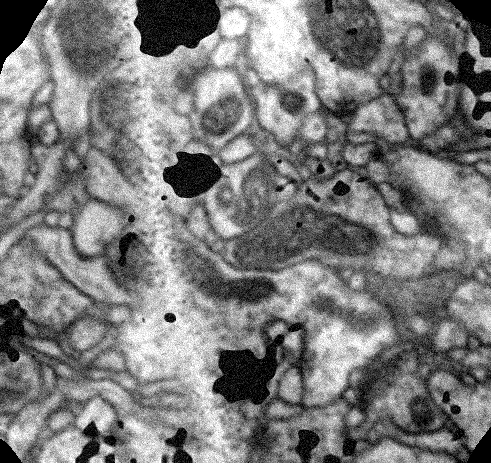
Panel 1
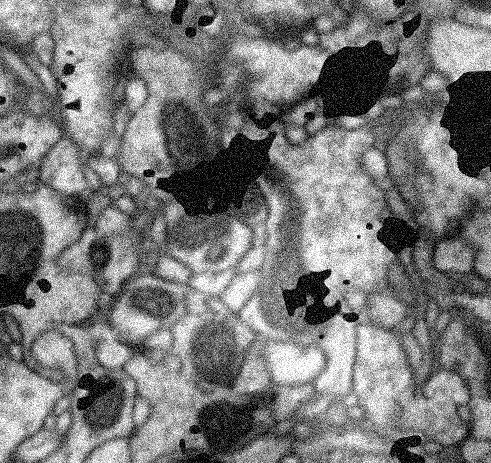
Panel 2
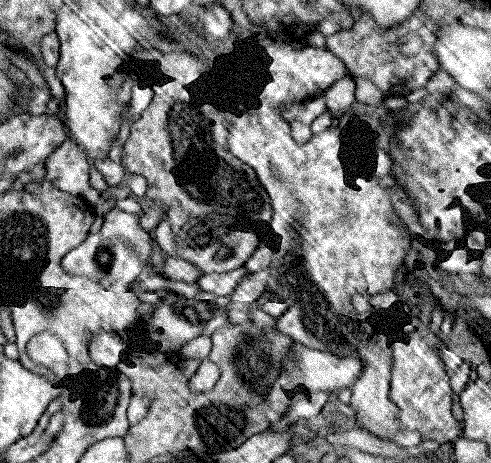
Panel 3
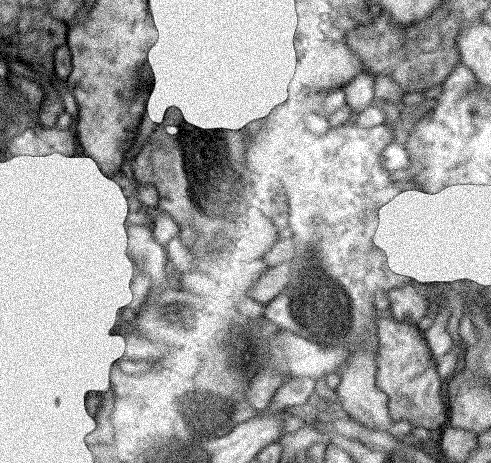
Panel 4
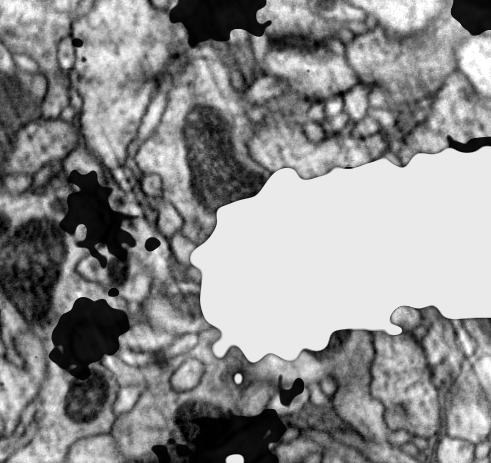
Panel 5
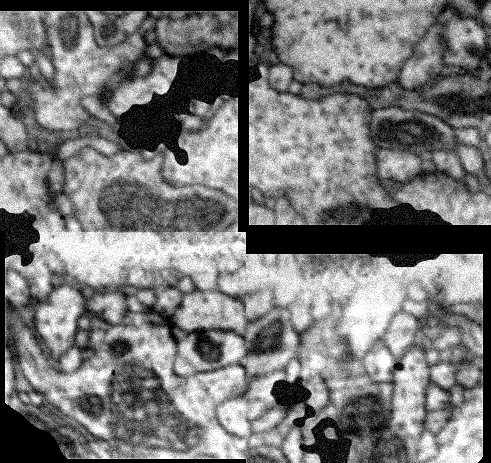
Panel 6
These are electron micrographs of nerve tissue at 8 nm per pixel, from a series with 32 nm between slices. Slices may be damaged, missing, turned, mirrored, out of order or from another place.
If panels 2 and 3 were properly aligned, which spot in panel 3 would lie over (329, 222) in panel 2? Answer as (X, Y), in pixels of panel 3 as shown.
(335, 222)

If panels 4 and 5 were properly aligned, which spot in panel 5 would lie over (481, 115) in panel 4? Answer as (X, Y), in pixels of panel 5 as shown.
(477, 124)

